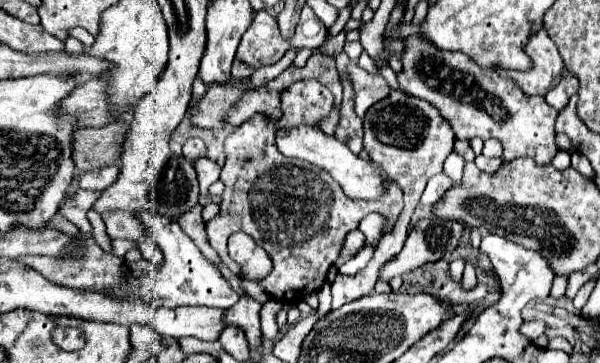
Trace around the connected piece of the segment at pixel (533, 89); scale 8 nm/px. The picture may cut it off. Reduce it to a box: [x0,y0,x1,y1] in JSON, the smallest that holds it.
[499,30,563,96]

